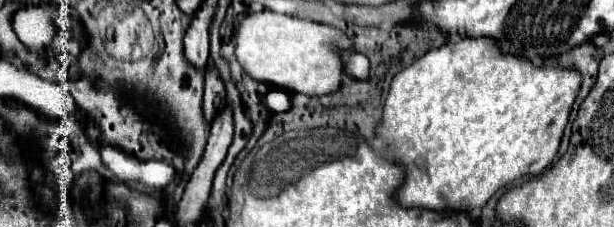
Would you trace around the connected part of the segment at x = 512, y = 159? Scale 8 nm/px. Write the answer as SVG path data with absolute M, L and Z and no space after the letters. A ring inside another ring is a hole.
M461 38L457 42L447 42L441 48L433 48L427 54L423 54L421 58L417 58L413 64L409 64L407 68L403 68L391 84L385 108L383 108L383 124L381 128L377 128L377 138L385 140L389 144L389 148L395 152L395 160L399 164L405 166L405 182L397 192L397 200L401 202L401 206L417 206L417 208L429 208L429 210L475 210L475 208L483 208L487 204L487 200L505 184L527 176L527 174L539 174L545 170L547 164L551 164L551 160L555 158L559 144L561 144L561 136L563 130L569 122L569 114L573 108L573 102L579 94L581 88L581 72L577 68L563 68L563 66L533 66L531 60L519 58L519 56L511 56L511 54L503 54L501 46L497 46L497 42L493 38Z

